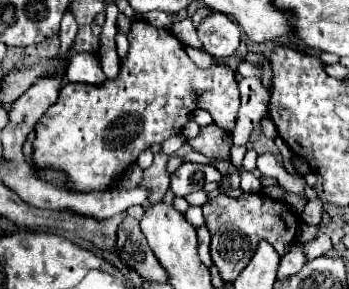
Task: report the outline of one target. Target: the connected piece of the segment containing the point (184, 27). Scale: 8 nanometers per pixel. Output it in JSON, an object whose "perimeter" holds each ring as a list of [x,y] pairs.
{"perimeter":[[[185,17],[185,19],[177,21],[175,35],[177,35],[185,45],[191,45],[191,47],[201,49],[201,43],[199,43],[199,37],[197,37],[197,29],[193,27],[193,21],[191,21],[189,17]]]}

